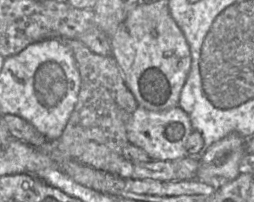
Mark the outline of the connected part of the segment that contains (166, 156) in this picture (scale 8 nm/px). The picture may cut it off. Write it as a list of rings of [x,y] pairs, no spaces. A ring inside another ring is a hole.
[[[138,105],[126,126],[129,143],[143,149],[151,160],[161,161],[186,157],[186,142],[193,131],[188,114],[178,106],[153,111]]]

